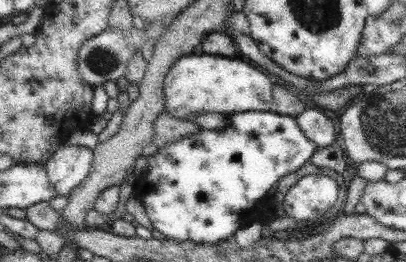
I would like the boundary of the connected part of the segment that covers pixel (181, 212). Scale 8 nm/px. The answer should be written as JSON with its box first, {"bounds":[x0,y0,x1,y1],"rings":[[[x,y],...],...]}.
{"bounds":[134,111,318,243],"rings":[[[247,111],[242,113],[227,114],[227,124],[223,128],[208,130],[202,129],[197,134],[184,136],[173,144],[160,148],[156,155],[149,156],[147,171],[142,179],[136,184],[134,196],[143,203],[147,216],[151,219],[155,230],[176,241],[193,241],[196,243],[219,243],[234,236],[241,227],[253,223],[255,214],[255,204],[265,196],[265,192],[270,190],[274,184],[279,182],[282,176],[287,176],[303,166],[304,162],[310,160],[317,152],[318,146],[310,137],[300,129],[297,118],[277,114],[274,111]]]}

